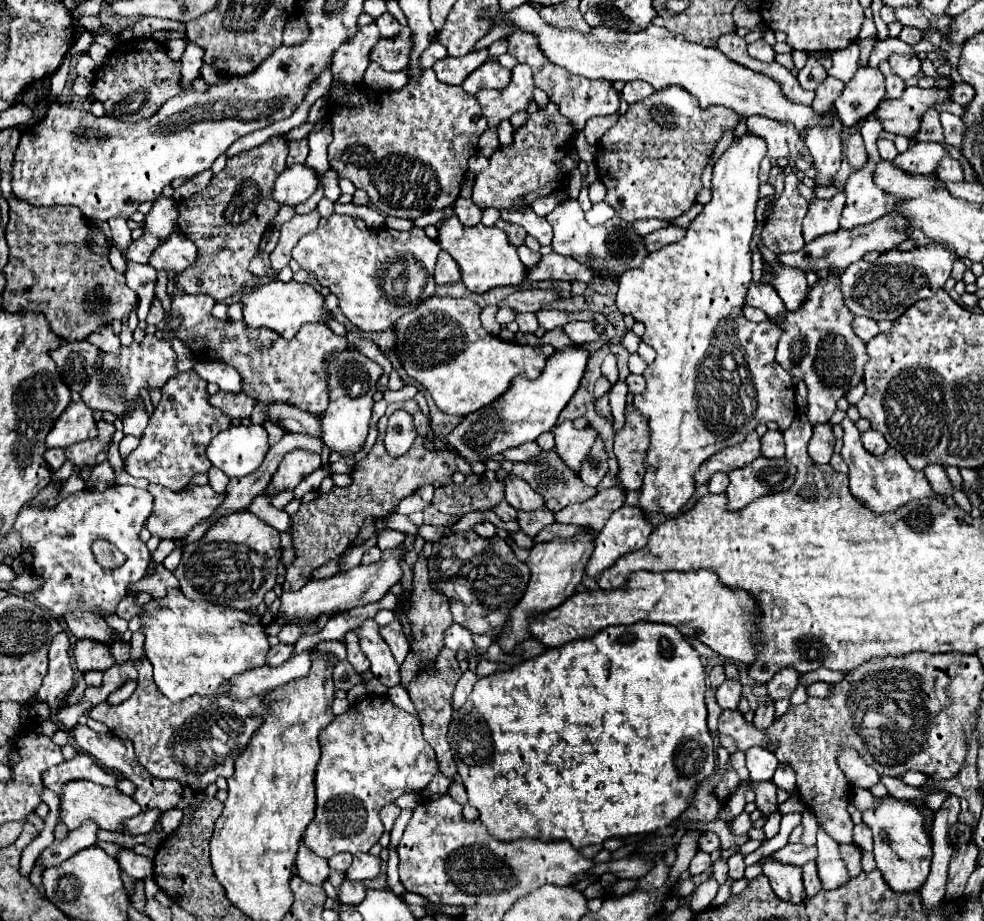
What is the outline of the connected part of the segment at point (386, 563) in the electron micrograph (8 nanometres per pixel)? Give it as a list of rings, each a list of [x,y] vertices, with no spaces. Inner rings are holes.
[[[399,548],[385,550],[381,554],[381,562],[377,562],[377,564],[371,564],[371,566],[361,564],[349,572],[341,572],[327,580],[311,580],[297,592],[283,592],[281,594],[281,610],[279,610],[277,618],[265,628],[267,636],[277,636],[279,628],[285,624],[313,622],[323,614],[347,612],[357,606],[367,606],[367,604],[379,602],[401,580],[401,574],[403,574],[401,566],[399,566],[401,556],[403,556],[403,552]]]

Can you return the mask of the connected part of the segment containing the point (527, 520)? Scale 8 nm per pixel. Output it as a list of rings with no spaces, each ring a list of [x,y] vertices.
[[[539,508],[537,512],[523,512],[523,510],[519,510],[519,512],[517,512],[517,522],[519,522],[521,530],[523,530],[527,536],[535,538],[537,532],[539,532],[541,528],[553,524],[555,518],[553,518],[553,512],[547,510],[547,508]]]

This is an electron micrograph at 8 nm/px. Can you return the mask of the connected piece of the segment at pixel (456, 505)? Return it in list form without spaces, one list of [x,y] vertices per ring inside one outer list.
[[[469,474],[461,486],[449,484],[437,488],[431,504],[445,514],[467,514],[473,510],[491,510],[503,500],[503,492],[505,490],[499,480]]]

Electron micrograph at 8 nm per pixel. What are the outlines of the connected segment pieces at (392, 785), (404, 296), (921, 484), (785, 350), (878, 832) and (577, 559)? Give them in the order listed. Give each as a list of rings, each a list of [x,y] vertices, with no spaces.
[[[367,696],[361,710],[353,706],[319,734],[321,760],[317,766],[315,818],[303,842],[321,858],[337,852],[369,852],[385,832],[379,810],[403,794],[419,794],[435,776],[433,748],[423,740],[417,716],[397,708],[389,696]]]
[[[331,214],[329,218],[321,218],[315,232],[299,240],[299,244],[293,248],[293,260],[297,260],[297,264],[305,272],[315,274],[319,284],[329,288],[331,294],[337,296],[341,312],[353,326],[363,332],[383,332],[389,330],[411,308],[417,308],[419,302],[435,294],[433,266],[437,262],[439,250],[439,242],[427,238],[425,230],[421,228],[411,228],[409,232],[397,232],[385,226],[359,230],[355,226],[355,218]]]
[[[845,418],[841,422],[841,426],[845,430],[845,436],[843,436],[845,444],[841,448],[841,456],[843,456],[843,462],[847,462],[847,466],[849,466],[849,472],[847,472],[849,488],[851,488],[851,494],[865,508],[873,510],[875,514],[885,514],[885,512],[893,512],[893,510],[901,508],[903,504],[907,504],[911,500],[919,500],[919,498],[941,498],[947,506],[957,506],[953,496],[935,494],[933,488],[929,486],[929,480],[925,478],[925,474],[919,470],[913,470],[895,448],[889,448],[889,458],[869,454],[859,440],[861,432],[855,428],[855,424],[849,418]]]
[[[831,272],[827,278],[819,278],[811,286],[811,296],[799,312],[787,312],[787,324],[781,324],[783,336],[779,338],[777,362],[791,374],[801,376],[809,388],[807,396],[807,418],[809,422],[829,422],[837,410],[837,400],[843,398],[851,386],[863,380],[863,366],[867,362],[865,342],[851,328],[853,312],[843,304],[839,276]]]
[[[889,794],[879,798],[879,804],[871,810],[863,812],[863,824],[867,824],[873,832],[875,840],[875,862],[877,868],[881,870],[883,878],[895,892],[909,892],[909,890],[919,890],[931,868],[931,858],[933,858],[933,848],[931,840],[923,828],[923,816],[919,814],[917,806],[891,798]]]
[[[585,528],[585,532],[577,534],[575,538],[539,542],[531,548],[531,554],[527,558],[527,566],[531,568],[531,580],[527,584],[527,592],[525,592],[523,600],[511,612],[511,630],[507,630],[497,640],[503,652],[511,652],[515,648],[515,644],[529,638],[527,626],[529,626],[529,618],[535,612],[545,612],[545,610],[551,610],[551,608],[563,604],[575,592],[575,588],[581,584],[583,568],[587,566],[587,560],[591,558],[591,548],[593,548],[595,536],[597,536],[597,532],[593,528]]]

